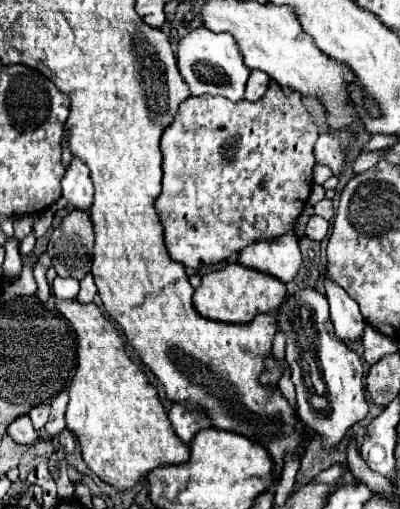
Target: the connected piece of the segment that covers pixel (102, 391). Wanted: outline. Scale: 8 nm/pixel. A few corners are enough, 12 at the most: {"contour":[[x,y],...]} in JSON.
{"contour":[[77,298],[65,412],[85,464],[131,488],[189,460],[119,330]]}

